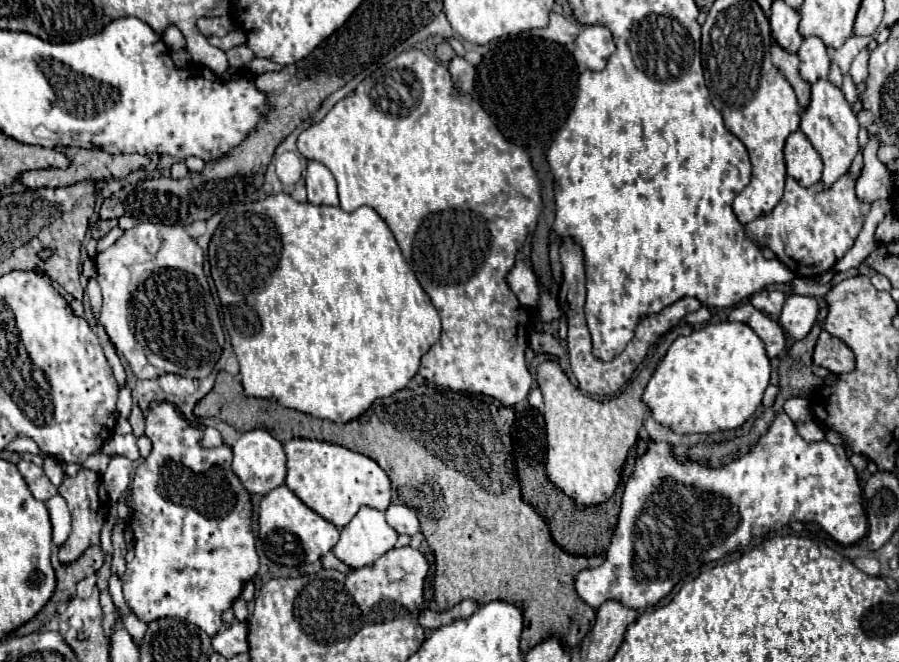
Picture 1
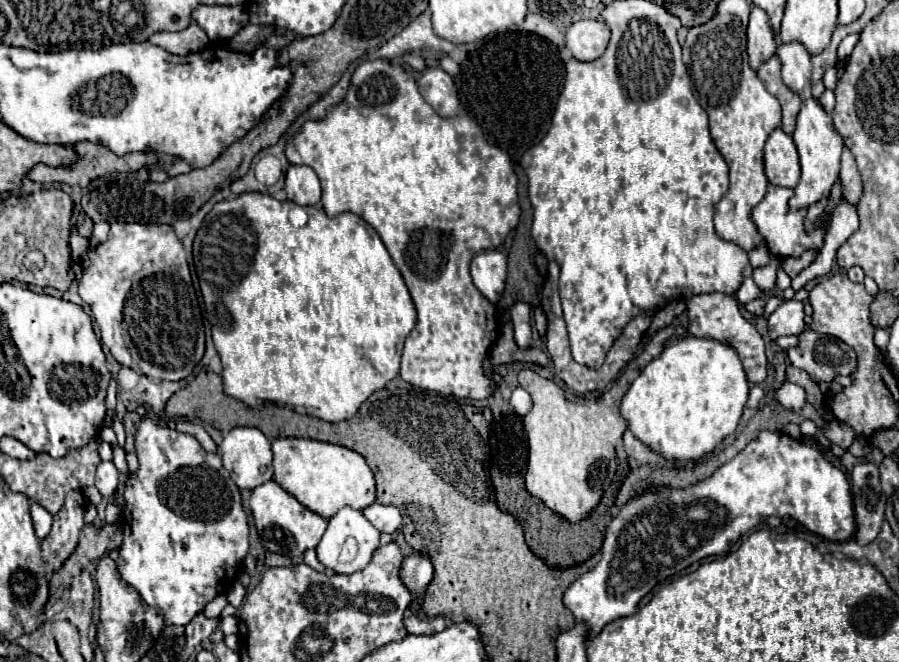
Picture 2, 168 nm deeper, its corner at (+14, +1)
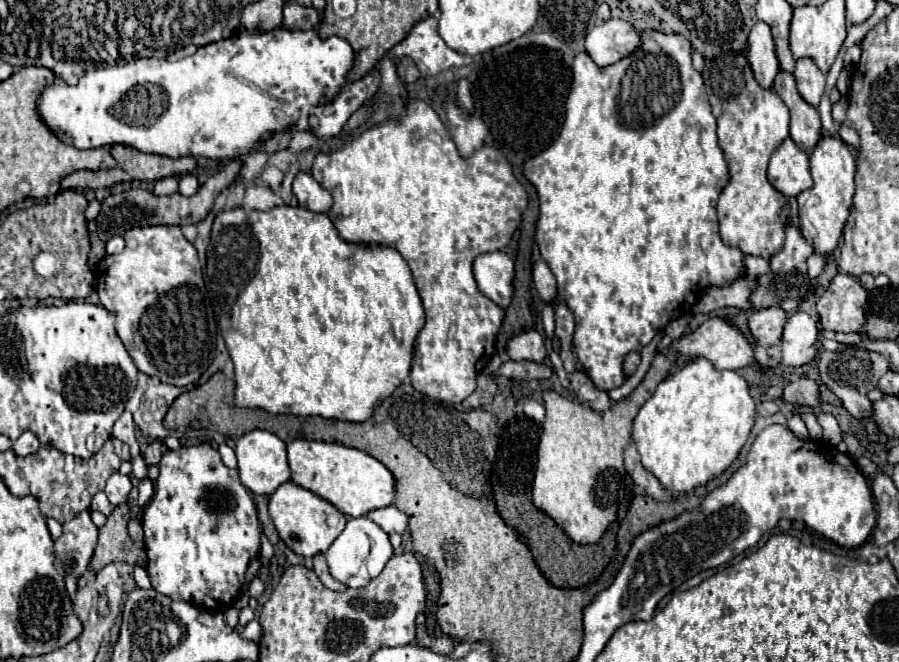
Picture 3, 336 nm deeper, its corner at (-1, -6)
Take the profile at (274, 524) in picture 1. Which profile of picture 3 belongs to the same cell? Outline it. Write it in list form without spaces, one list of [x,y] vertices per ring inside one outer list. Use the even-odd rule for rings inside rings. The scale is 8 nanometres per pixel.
[[[293,481],[283,483],[269,499],[269,515],[273,519],[273,525],[281,537],[281,541],[303,557],[315,557],[317,553],[325,553],[331,543],[341,535],[345,529],[347,517],[339,513],[331,503],[317,497],[315,493],[295,485]]]

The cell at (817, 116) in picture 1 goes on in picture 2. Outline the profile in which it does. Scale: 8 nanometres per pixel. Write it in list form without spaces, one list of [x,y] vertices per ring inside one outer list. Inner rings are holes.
[[[808,98],[802,102],[802,110],[798,114],[798,124],[792,138],[798,148],[802,176],[800,176],[798,186],[794,188],[794,196],[788,200],[788,206],[790,210],[802,210],[802,208],[810,208],[812,204],[816,204],[818,200],[830,194],[840,174],[840,154],[842,154],[844,140],[836,132],[832,118],[824,112],[824,108],[818,104],[816,98]]]

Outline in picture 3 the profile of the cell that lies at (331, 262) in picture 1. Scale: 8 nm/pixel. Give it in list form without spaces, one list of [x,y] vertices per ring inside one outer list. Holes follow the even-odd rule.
[[[279,205],[269,211],[245,211],[241,207],[221,211],[215,217],[211,243],[207,247],[207,275],[211,289],[219,301],[221,317],[219,327],[235,365],[235,405],[237,407],[259,407],[269,413],[293,413],[293,415],[319,415],[325,419],[363,423],[375,415],[381,403],[393,395],[393,391],[409,379],[413,361],[413,345],[419,331],[425,325],[425,313],[409,265],[401,253],[381,243],[349,243],[339,237],[339,231],[327,217],[327,213],[313,213],[305,207]]]

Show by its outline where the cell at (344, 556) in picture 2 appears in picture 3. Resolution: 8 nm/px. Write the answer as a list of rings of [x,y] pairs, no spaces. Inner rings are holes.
[[[369,517],[349,519],[343,533],[333,541],[329,551],[325,553],[329,573],[337,581],[345,583],[347,587],[355,587],[355,589],[365,587],[371,579],[375,579],[383,571],[391,555],[393,555],[393,545],[389,541],[389,535],[379,525],[375,525]]]

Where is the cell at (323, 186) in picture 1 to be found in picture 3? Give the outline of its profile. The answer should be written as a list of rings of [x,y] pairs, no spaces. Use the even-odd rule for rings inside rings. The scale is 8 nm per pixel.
[[[299,173],[295,177],[293,193],[299,199],[299,205],[309,209],[309,211],[327,213],[333,205],[331,193],[325,187],[321,187],[309,173]]]

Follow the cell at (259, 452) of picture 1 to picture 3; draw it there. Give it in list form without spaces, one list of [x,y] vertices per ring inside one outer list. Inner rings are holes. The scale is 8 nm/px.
[[[255,429],[245,433],[235,447],[235,455],[239,461],[239,477],[241,483],[255,495],[271,495],[279,485],[291,479],[291,471],[287,465],[287,447],[285,443],[271,431]]]

